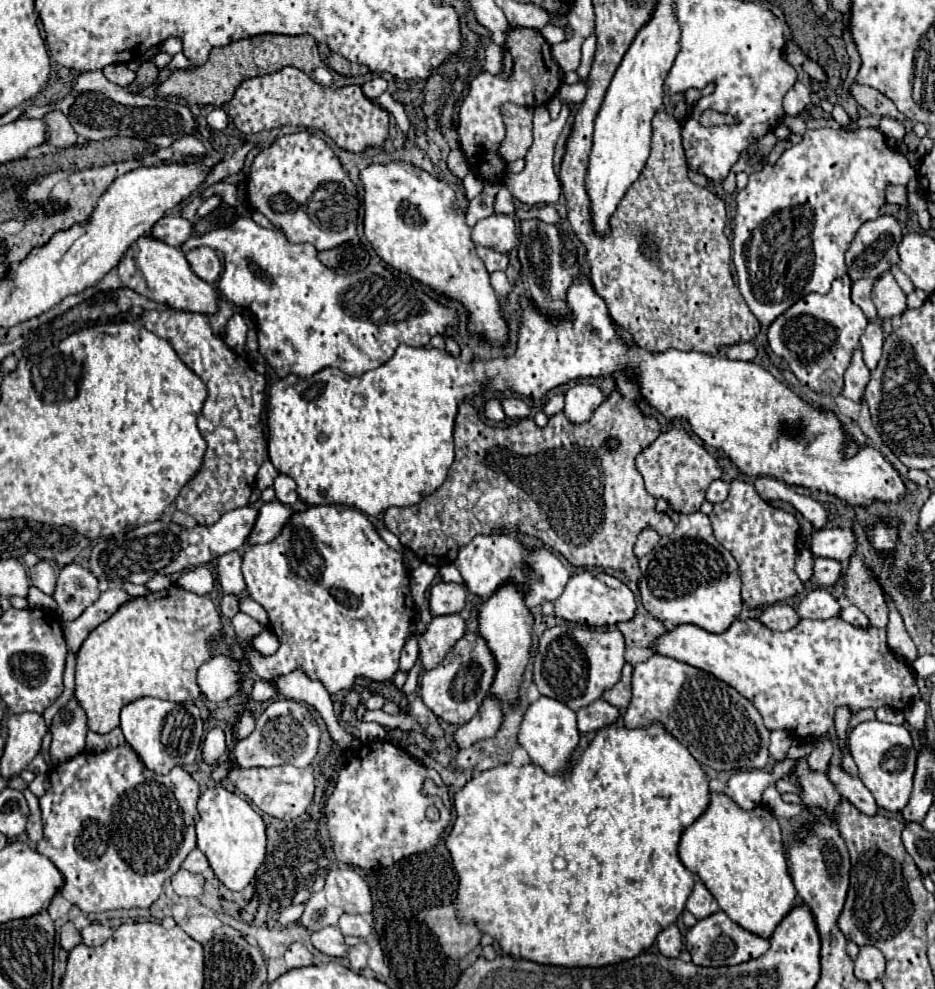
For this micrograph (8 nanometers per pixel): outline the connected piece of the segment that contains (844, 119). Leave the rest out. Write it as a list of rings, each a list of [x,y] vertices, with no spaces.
[[[835,104],[835,108],[833,108],[833,112],[831,112],[831,116],[835,118],[835,122],[839,124],[839,126],[843,126],[845,130],[849,130],[849,124],[851,124],[851,118],[849,118],[849,114],[843,110],[843,106],[839,106],[839,104]]]

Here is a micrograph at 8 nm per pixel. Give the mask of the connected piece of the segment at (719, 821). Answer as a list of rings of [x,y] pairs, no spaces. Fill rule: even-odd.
[[[711,790],[711,802],[707,810],[685,828],[681,840],[679,840],[679,858],[687,870],[697,874],[701,882],[707,886],[707,890],[715,896],[719,902],[719,908],[739,926],[745,930],[769,938],[777,924],[783,920],[783,916],[795,906],[797,902],[797,890],[791,882],[791,876],[787,874],[787,862],[785,862],[785,850],[783,850],[783,838],[777,818],[767,810],[767,806],[759,804],[755,810],[743,810],[741,806],[735,806],[735,802],[723,794]]]

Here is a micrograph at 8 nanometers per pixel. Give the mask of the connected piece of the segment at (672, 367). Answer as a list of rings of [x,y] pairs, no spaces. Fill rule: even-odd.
[[[577,276],[567,292],[567,304],[569,308],[573,310],[575,314],[575,320],[549,320],[545,318],[541,312],[537,312],[531,304],[529,298],[523,298],[521,300],[521,306],[523,306],[523,326],[519,330],[519,348],[515,352],[515,356],[509,356],[509,358],[497,358],[497,360],[487,360],[487,362],[469,362],[469,364],[463,364],[459,358],[455,356],[449,356],[445,350],[437,350],[437,348],[411,348],[411,346],[405,346],[401,344],[393,358],[387,360],[385,364],[381,364],[379,368],[375,370],[369,370],[365,372],[363,376],[347,376],[343,374],[339,368],[323,368],[321,372],[309,376],[309,378],[297,378],[297,376],[287,376],[287,378],[281,378],[279,382],[275,382],[271,388],[269,388],[269,400],[267,400],[267,438],[269,438],[269,458],[273,462],[273,466],[277,468],[277,472],[281,474],[287,474],[291,476],[295,482],[297,482],[297,494],[301,500],[305,500],[307,504],[345,504],[345,506],[351,506],[351,508],[357,508],[369,516],[377,516],[381,512],[385,512],[387,508],[391,506],[413,506],[417,502],[421,502],[427,494],[433,494],[447,478],[447,470],[449,466],[453,464],[453,422],[455,422],[455,416],[457,416],[457,406],[459,402],[463,400],[469,400],[471,396],[475,396],[481,388],[485,386],[491,386],[493,390],[501,390],[505,392],[507,388],[527,396],[527,398],[541,398],[545,392],[553,390],[555,386],[561,386],[569,380],[575,380],[575,378],[583,378],[583,376],[611,376],[615,370],[627,370],[631,372],[637,382],[639,382],[639,388],[641,388],[641,396],[645,398],[645,402],[653,408],[657,408],[665,418],[685,418],[689,420],[689,424],[693,426],[693,432],[709,446],[715,446],[719,450],[725,450],[725,454],[739,466],[741,472],[745,472],[747,476],[773,476],[777,480],[783,480],[787,484],[795,484],[795,486],[803,486],[803,488],[809,488],[809,490],[819,490],[823,494],[829,494],[829,496],[835,496],[851,506],[863,506],[867,508],[869,504],[873,502],[899,502],[905,494],[905,484],[899,476],[899,472],[891,466],[889,460],[885,460],[885,456],[875,450],[873,446],[859,446],[857,448],[857,454],[855,456],[847,456],[845,450],[847,450],[847,442],[849,442],[849,436],[843,428],[843,424],[839,422],[839,418],[835,416],[835,412],[831,410],[823,410],[823,408],[815,408],[811,404],[807,404],[799,394],[795,394],[791,388],[787,388],[783,382],[779,382],[775,376],[771,376],[763,366],[755,364],[755,362],[741,362],[741,360],[729,360],[725,356],[707,356],[707,354],[701,354],[701,352],[679,352],[679,350],[667,350],[667,352],[659,352],[659,354],[651,354],[647,350],[641,350],[641,348],[635,348],[635,346],[627,346],[619,340],[617,332],[615,332],[615,326],[609,318],[609,312],[607,312],[607,304],[605,300],[595,292],[595,288],[583,278],[583,276]],[[359,396],[363,400],[363,404],[353,404],[353,398]]]

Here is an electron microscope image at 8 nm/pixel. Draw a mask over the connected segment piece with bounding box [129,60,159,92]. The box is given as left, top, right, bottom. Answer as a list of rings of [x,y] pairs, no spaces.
[[[153,60],[143,62],[143,64],[139,66],[139,70],[137,70],[137,78],[135,78],[133,84],[129,86],[129,90],[131,90],[131,92],[141,92],[143,88],[151,86],[151,84],[155,82],[157,76],[159,76],[159,68],[155,66],[155,62],[153,62]]]

